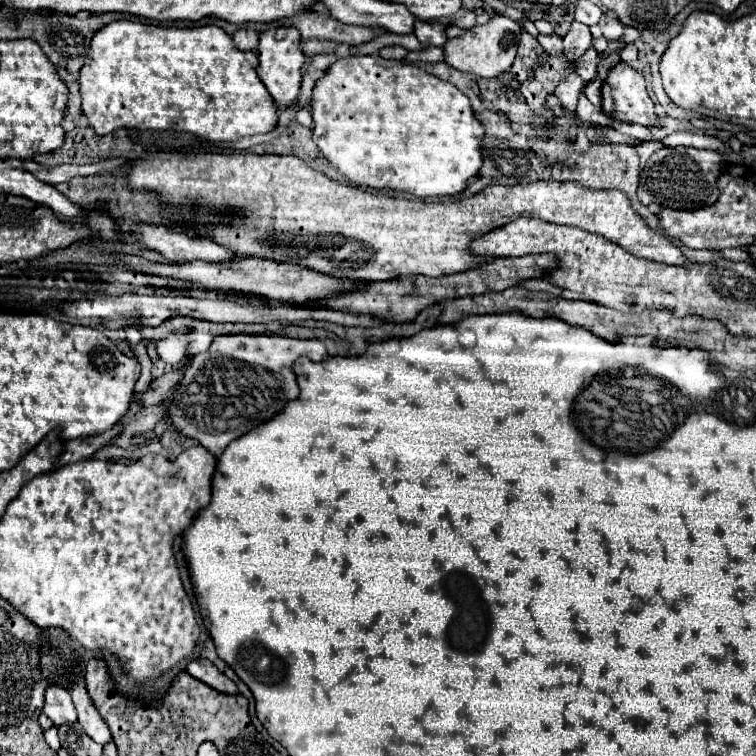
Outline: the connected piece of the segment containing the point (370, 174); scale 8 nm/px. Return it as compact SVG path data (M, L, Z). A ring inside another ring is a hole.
M379 55L341 57L321 79L317 79L313 87L311 115L313 143L351 185L409 193L421 199L451 197L461 193L481 167L483 125L475 119L469 99L455 89L455 85L409 63L383 59Z

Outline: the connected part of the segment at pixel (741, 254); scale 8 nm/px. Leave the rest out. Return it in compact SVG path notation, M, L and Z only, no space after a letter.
M746 247L724 249L722 257L731 261L750 261Z

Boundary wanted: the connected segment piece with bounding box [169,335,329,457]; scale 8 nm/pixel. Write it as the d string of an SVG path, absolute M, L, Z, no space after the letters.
M229 335L215 337L211 347L205 353L193 357L191 367L185 371L179 385L173 389L171 397L171 421L179 429L181 435L197 439L205 449L209 449L215 457L221 457L225 447L255 429L261 423L267 423L277 413L285 409L285 405L299 397L297 375L293 373L293 363L299 357L309 357L313 361L327 359L327 347L319 339L291 339L281 335Z

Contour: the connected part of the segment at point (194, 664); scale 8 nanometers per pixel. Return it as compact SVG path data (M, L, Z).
M207 659L189 661L187 673L193 675L195 679L199 679L201 683L205 683L205 685L221 691L221 693L227 693L227 695L237 695L239 693L237 685L225 673L221 673L211 661L207 661Z

